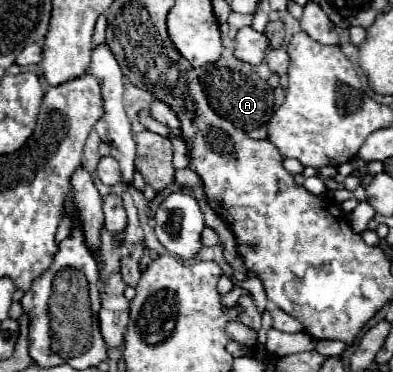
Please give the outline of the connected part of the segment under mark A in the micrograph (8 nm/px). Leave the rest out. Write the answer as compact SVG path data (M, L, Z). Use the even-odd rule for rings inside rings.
M223 36L223 54L217 62L207 64L199 70L199 80L203 86L203 92L207 94L207 100L211 108L233 122L237 128L251 132L253 128L265 124L273 116L273 90L267 86L263 78L257 76L255 68L251 64L245 64L233 56L235 42L227 36Z

